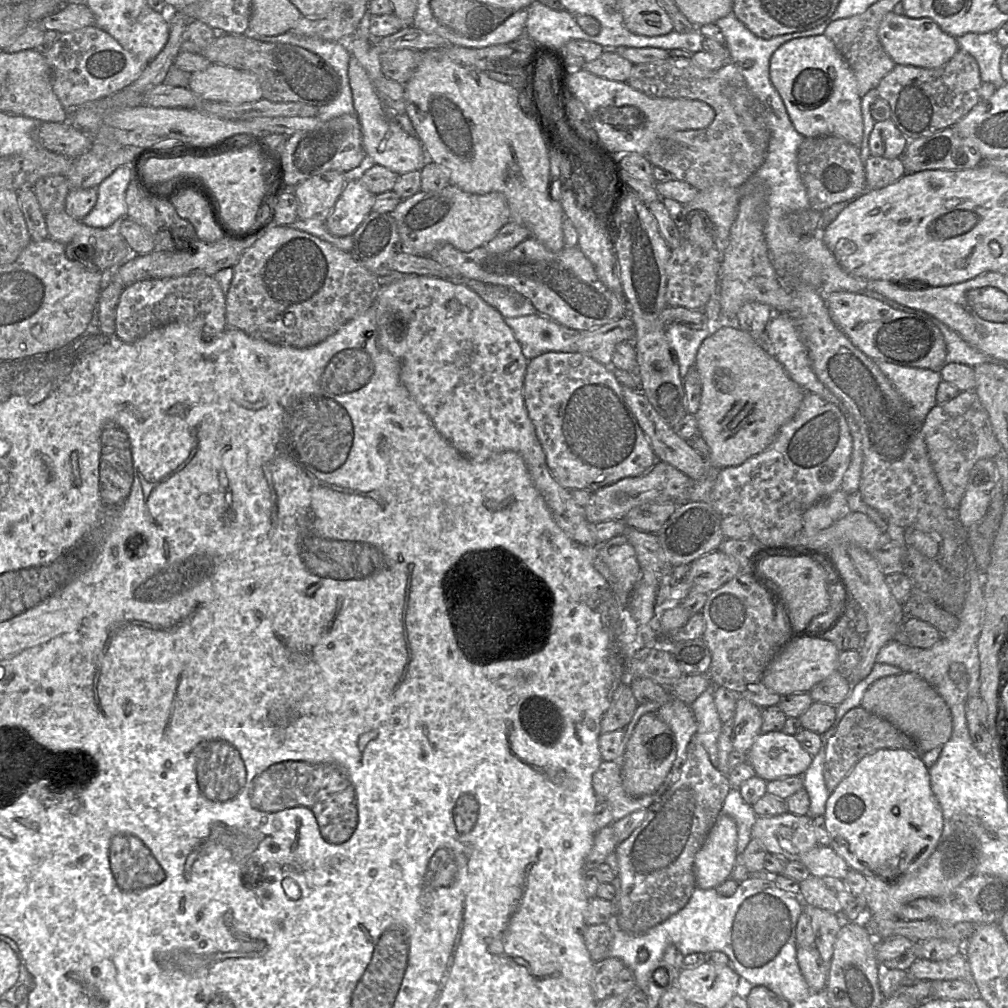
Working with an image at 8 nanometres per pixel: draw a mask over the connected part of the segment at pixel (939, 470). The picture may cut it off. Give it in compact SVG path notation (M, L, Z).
M962 391L950 401L936 404L930 410L922 423L922 433L946 506L958 509L974 464L983 458L992 459L1002 452L989 416L974 391Z

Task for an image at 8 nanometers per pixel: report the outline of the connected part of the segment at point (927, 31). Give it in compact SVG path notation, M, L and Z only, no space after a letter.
M889 12L879 25L878 36L884 50L896 65L938 68L949 61L959 50L956 38L942 31L929 18L909 18Z

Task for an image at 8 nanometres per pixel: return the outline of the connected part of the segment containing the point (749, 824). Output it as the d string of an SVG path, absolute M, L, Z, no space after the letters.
M732 788L722 806L721 813L730 816L738 829L737 855L742 854L752 840L751 831L757 819L753 806L745 802L738 788Z

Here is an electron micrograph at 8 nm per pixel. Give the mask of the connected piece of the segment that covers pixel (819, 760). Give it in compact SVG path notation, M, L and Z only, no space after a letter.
M822 746L818 754L813 757L809 768L802 775L804 788L810 798L808 815L812 817L825 815L826 803L831 794L826 788L823 776L825 752L826 746Z

